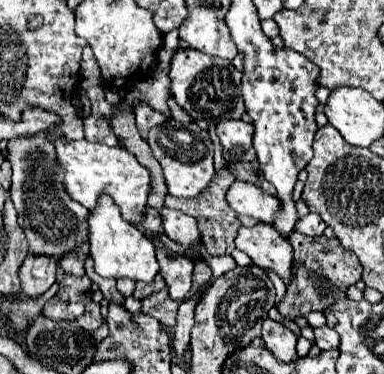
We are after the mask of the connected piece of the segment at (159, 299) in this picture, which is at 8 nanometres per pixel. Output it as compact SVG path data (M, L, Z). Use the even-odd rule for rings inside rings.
M163 288L141 300L141 312L157 318L165 328L175 328L179 304L181 300L171 300L169 290Z

